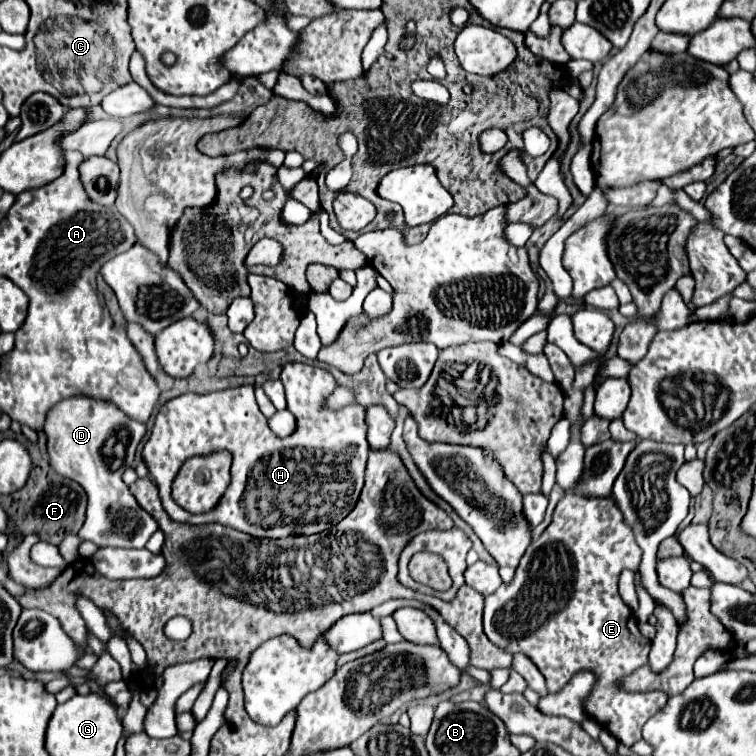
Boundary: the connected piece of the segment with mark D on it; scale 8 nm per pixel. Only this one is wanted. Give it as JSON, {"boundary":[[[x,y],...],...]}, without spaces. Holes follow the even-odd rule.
{"boundary":[[[72,395],[56,403],[46,413],[44,431],[48,435],[52,469],[64,477],[70,477],[72,481],[78,481],[88,495],[86,521],[78,535],[84,541],[96,543],[98,547],[142,549],[158,529],[158,523],[136,503],[122,481],[122,473],[132,465],[134,451],[146,433],[146,425],[130,419],[122,409],[116,409],[112,401],[92,399],[88,395]],[[108,441],[114,441],[110,449],[106,447]]]}

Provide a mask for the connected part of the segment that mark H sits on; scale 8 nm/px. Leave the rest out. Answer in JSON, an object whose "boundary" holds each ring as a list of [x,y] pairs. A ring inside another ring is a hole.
{"boundary":[[[294,361],[286,363],[280,374],[287,401],[287,409],[296,419],[296,429],[290,437],[276,437],[270,429],[265,416],[260,411],[256,398],[255,388],[250,385],[240,385],[240,387],[230,387],[222,391],[212,391],[212,393],[184,393],[176,399],[170,399],[164,403],[156,415],[154,429],[142,449],[142,459],[156,481],[160,489],[160,499],[166,509],[166,513],[182,523],[190,525],[204,525],[204,523],[222,523],[228,525],[236,531],[248,533],[252,537],[268,537],[268,539],[280,539],[288,535],[312,535],[330,529],[338,521],[342,521],[354,508],[361,490],[364,486],[364,476],[370,446],[366,441],[366,409],[362,405],[348,405],[338,411],[326,409],[326,397],[332,395],[336,389],[336,379],[332,377],[330,371],[322,367]],[[206,449],[218,451],[226,449],[232,453],[232,479],[230,485],[220,501],[220,505],[212,513],[202,513],[202,515],[192,515],[184,511],[180,505],[174,505],[170,497],[170,483],[174,481],[180,465],[188,457],[196,455],[206,455]],[[332,451],[340,453],[356,453],[347,466],[346,457],[336,457]]]}

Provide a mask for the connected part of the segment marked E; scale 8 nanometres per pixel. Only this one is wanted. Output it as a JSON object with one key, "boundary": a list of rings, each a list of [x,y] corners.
{"boundary":[[[566,493],[554,509],[552,523],[544,529],[540,539],[526,549],[514,579],[488,595],[484,607],[484,633],[488,639],[510,653],[526,653],[546,677],[546,687],[550,693],[564,687],[564,683],[568,683],[568,679],[580,669],[592,669],[596,675],[600,675],[596,689],[588,697],[586,713],[626,747],[642,739],[644,723],[668,701],[668,695],[662,691],[626,693],[618,685],[622,677],[630,675],[640,665],[646,665],[650,653],[650,639],[640,633],[638,619],[634,617],[632,609],[624,605],[618,593],[620,573],[624,569],[638,569],[640,559],[640,547],[636,545],[634,533],[626,525],[616,503],[610,499],[588,499]]]}

